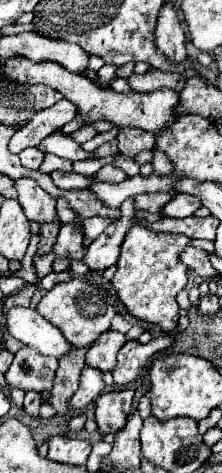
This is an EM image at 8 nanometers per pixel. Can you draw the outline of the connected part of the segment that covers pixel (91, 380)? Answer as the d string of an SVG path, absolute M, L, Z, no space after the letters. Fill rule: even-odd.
M84 366L82 374L80 374L80 386L74 392L74 396L70 398L70 410L82 410L86 406L90 406L96 396L104 390L104 372L92 366Z

